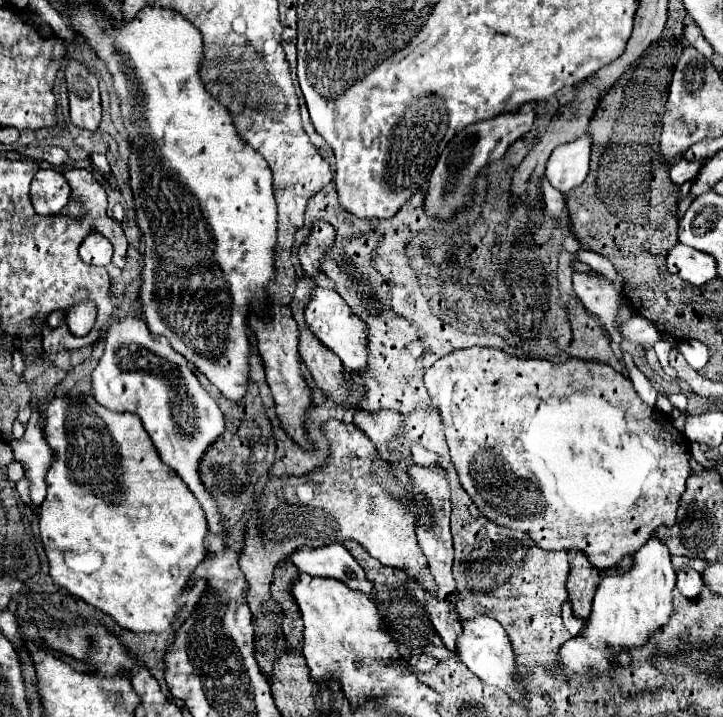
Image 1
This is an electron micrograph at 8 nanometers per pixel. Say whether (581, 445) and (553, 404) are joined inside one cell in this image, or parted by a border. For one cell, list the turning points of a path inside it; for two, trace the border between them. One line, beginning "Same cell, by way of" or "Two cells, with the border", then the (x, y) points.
Same cell, by way of (567, 425)

